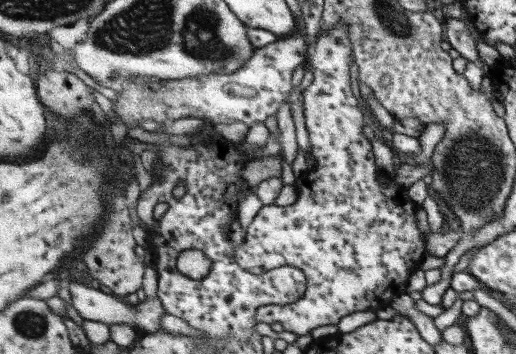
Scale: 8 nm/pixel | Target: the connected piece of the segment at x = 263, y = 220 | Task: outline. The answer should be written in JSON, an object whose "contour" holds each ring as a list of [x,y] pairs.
{"contour":[[[338,24],[332,32],[320,31],[310,49],[308,65],[313,81],[302,91],[304,117],[310,138],[311,153],[317,164],[306,180],[297,182],[299,198],[292,206],[263,205],[247,228],[245,241],[236,244],[234,258],[238,265],[252,274],[264,274],[278,266],[295,266],[307,274],[305,296],[289,305],[266,305],[256,314],[256,323],[279,322],[288,332],[299,337],[310,335],[317,326],[334,326],[344,316],[364,310],[375,311],[407,290],[412,272],[422,266],[426,256],[426,239],[416,218],[418,204],[410,200],[406,186],[384,178],[378,170],[372,140],[364,134],[364,116],[358,108],[350,84],[350,61],[354,59],[352,38],[348,26]]]}

